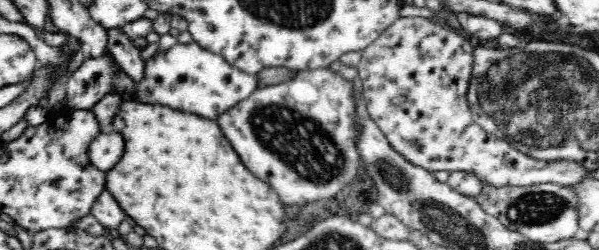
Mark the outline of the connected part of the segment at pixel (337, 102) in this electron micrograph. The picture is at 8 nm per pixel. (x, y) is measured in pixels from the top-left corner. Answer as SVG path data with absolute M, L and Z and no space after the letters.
M331 68L296 70L286 82L260 86L215 121L247 169L269 183L287 205L335 197L362 168L357 149L357 106L351 81Z

